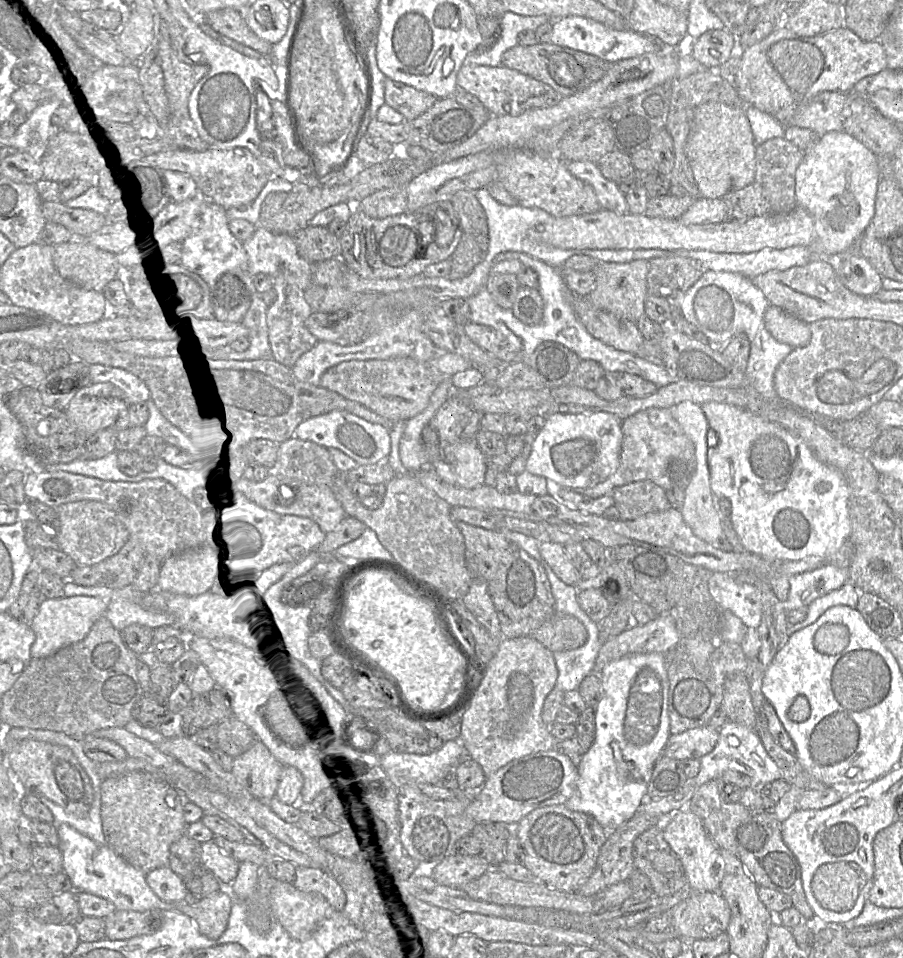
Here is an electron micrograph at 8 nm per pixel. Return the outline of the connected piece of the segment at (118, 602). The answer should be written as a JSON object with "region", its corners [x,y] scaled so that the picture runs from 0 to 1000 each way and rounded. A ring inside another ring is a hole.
{"region":[[[147,613],[125,616],[116,643],[131,659],[145,651],[156,651],[168,657],[182,652],[195,653],[190,643],[164,638],[153,629],[153,622],[159,619],[151,618]]]}

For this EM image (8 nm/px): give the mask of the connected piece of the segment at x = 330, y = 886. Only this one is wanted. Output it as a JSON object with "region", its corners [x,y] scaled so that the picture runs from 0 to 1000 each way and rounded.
{"region":[[[328,905],[324,925],[339,932],[352,932],[372,951],[381,949],[383,935],[375,921],[363,910],[344,905]]]}

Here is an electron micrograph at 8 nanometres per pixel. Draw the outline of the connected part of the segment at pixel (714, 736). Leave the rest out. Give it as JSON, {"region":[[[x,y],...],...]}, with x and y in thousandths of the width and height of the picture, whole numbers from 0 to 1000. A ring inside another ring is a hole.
{"region":[[[784,757],[743,766],[733,788],[752,794],[775,792],[791,782],[795,770],[796,762]]]}

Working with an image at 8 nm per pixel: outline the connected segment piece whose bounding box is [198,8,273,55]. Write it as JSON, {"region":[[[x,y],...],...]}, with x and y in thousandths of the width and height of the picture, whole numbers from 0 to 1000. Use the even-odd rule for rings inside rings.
{"region":[[[247,8],[234,11],[219,21],[229,24],[236,31],[265,44],[291,57],[298,57],[301,46],[286,39],[274,26],[270,10]]]}

